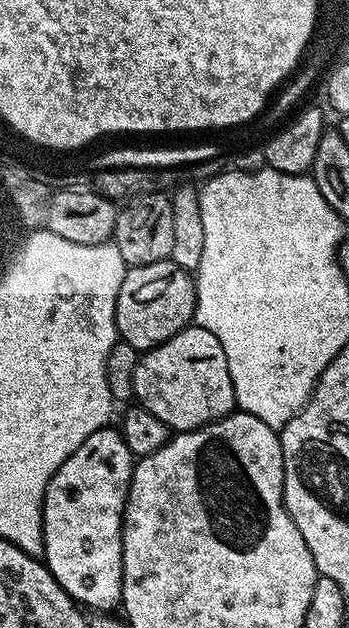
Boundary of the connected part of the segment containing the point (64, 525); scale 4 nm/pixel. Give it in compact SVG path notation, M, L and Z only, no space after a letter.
M106 425L101 427L51 477L45 490L45 503L41 507L41 526L45 528L45 554L43 562L59 581L59 585L82 608L94 607L97 611L109 611L121 602L121 521L125 517L125 502L133 476L135 457L127 449L120 430Z

